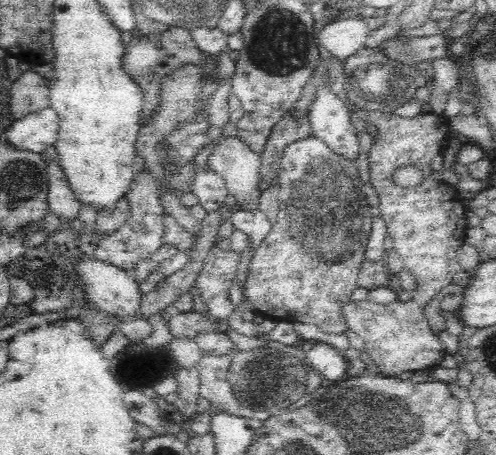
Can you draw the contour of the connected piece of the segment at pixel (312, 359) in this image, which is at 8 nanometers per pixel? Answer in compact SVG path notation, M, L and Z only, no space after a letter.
M319 343L307 354L310 368L315 369L325 384L335 384L337 381L348 379L347 369L349 369L349 360L343 352L337 350L331 345Z

